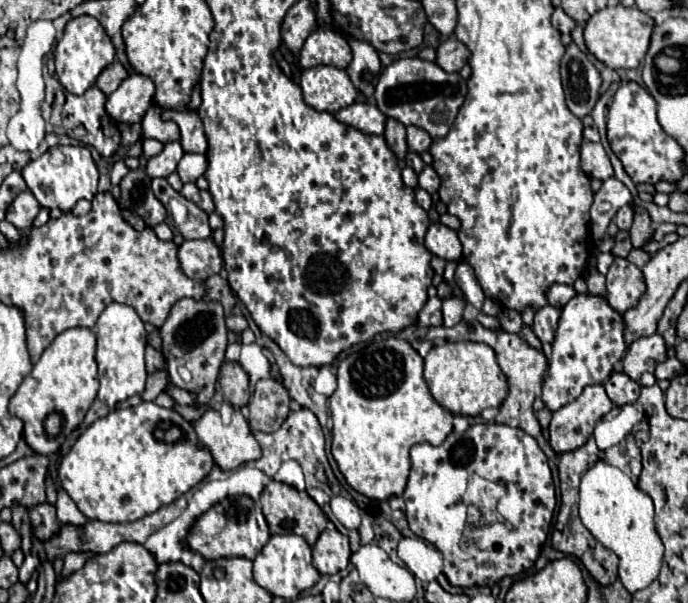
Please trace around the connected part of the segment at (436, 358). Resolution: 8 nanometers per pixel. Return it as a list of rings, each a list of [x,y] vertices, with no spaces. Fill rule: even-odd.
[[[446,341],[436,345],[424,357],[424,377],[432,397],[452,415],[476,417],[486,407],[496,407],[508,395],[506,377],[498,365],[496,353],[484,343]]]

